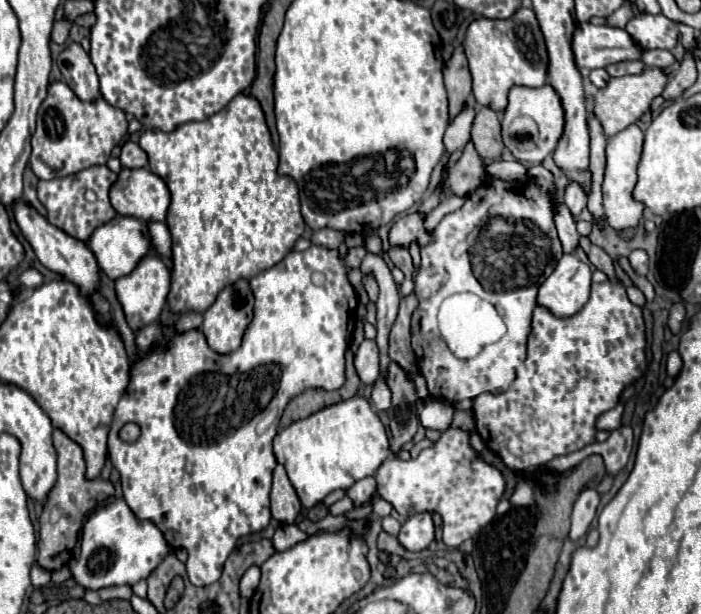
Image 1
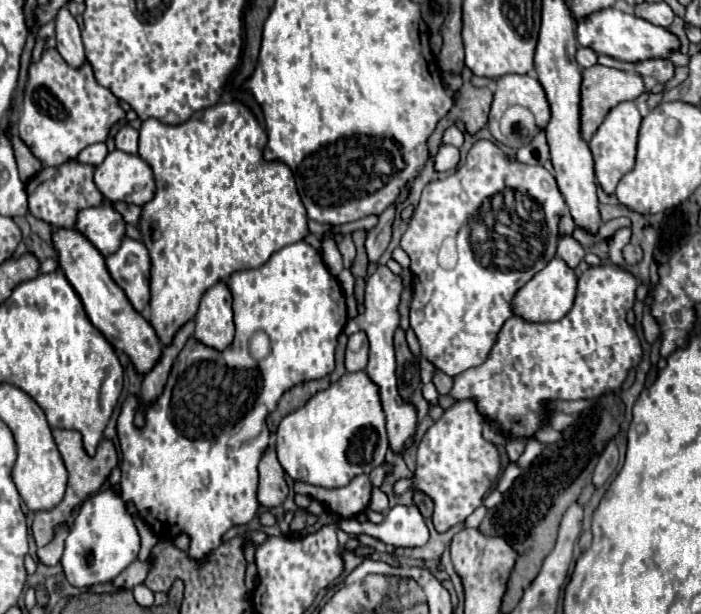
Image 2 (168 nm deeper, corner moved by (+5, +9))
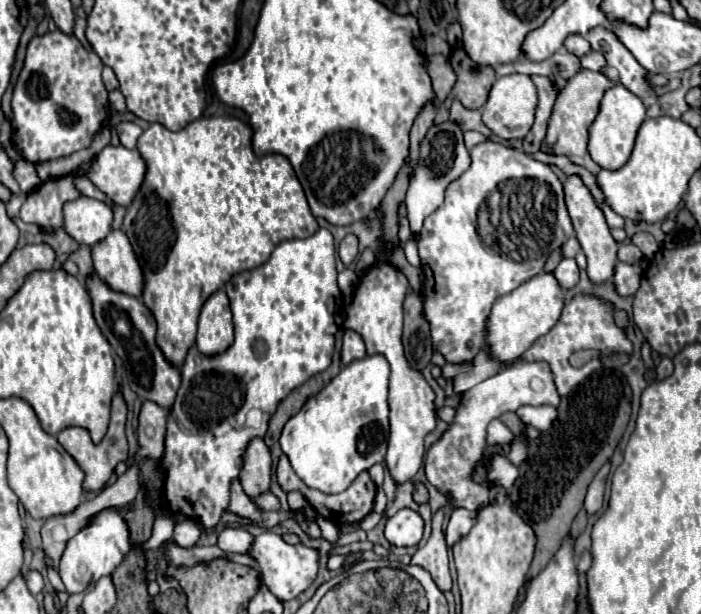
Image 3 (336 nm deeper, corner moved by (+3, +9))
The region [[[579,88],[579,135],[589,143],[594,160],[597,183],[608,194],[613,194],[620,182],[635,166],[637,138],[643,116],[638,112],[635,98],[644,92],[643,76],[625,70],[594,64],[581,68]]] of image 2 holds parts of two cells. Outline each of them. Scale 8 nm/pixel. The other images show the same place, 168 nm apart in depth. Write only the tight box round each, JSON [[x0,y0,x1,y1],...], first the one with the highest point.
[[579,64,645,143],[589,101,643,194]]

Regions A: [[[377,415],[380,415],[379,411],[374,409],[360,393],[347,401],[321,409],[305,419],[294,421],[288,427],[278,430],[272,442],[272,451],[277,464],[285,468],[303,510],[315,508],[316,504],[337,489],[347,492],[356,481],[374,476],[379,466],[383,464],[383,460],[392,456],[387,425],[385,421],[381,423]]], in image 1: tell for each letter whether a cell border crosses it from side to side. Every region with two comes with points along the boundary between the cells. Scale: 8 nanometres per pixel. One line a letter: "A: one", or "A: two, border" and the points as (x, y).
A: one

